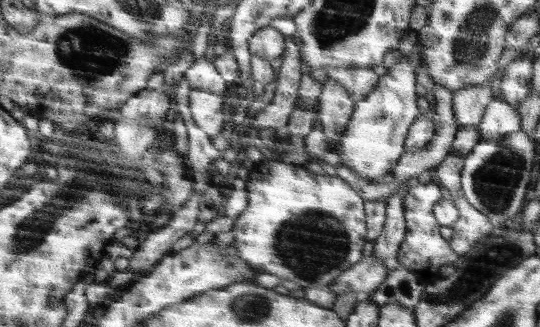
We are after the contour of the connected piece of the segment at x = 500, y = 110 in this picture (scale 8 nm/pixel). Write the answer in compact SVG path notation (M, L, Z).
M499 98L491 100L478 124L481 140L501 140L520 129L521 118L517 107L512 107Z

